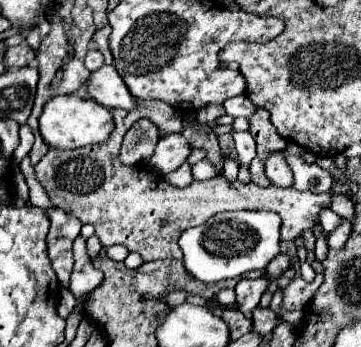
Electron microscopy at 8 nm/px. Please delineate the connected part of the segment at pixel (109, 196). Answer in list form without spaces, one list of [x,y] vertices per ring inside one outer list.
[[[142,99],[136,111],[114,109],[114,131],[106,143],[60,151],[50,149],[34,167],[36,181],[44,187],[54,207],[60,207],[82,223],[92,223],[96,229],[96,237],[102,247],[108,249],[112,245],[124,245],[130,253],[138,253],[144,261],[156,259],[182,259],[182,251],[178,247],[178,237],[184,229],[202,225],[206,219],[220,211],[274,211],[282,219],[280,241],[292,241],[296,235],[304,233],[318,221],[320,209],[330,205],[332,191],[328,193],[300,193],[294,187],[274,187],[268,189],[258,187],[254,183],[228,183],[224,177],[214,177],[208,181],[192,181],[188,187],[172,187],[164,179],[160,179],[160,195],[158,195],[158,175],[154,175],[148,167],[126,167],[118,159],[120,143],[124,133],[132,123],[140,117],[150,119],[161,133],[181,133],[183,129],[180,113],[162,103]]]

